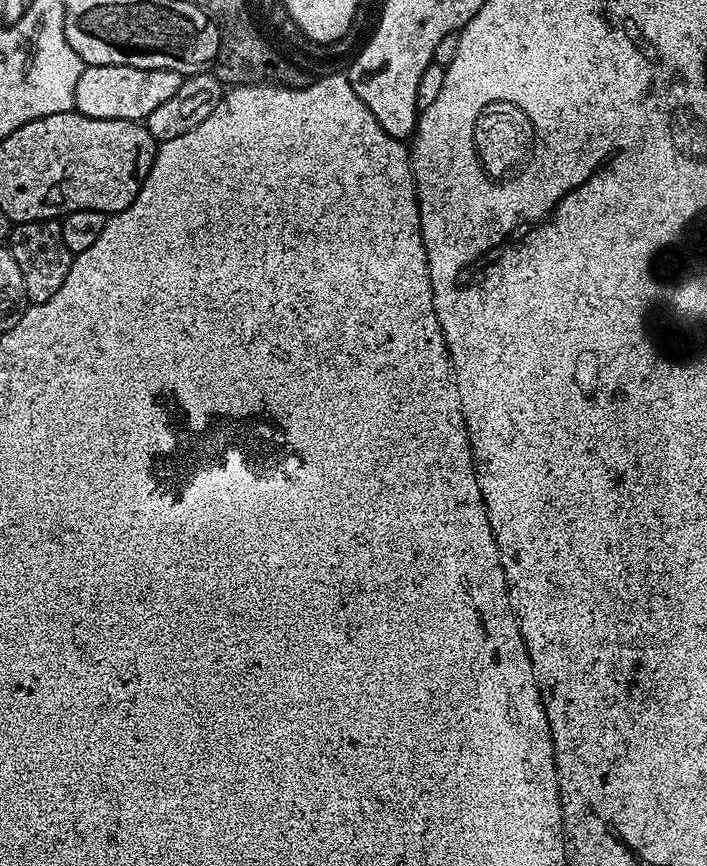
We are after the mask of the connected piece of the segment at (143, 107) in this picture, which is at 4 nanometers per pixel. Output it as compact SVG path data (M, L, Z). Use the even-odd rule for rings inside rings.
M90 64L78 80L75 111L102 120L144 122L150 114L154 114L154 110L158 110L158 106L162 106L162 102L167 102L177 92L184 79L174 70Z

